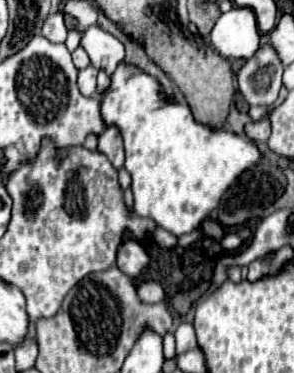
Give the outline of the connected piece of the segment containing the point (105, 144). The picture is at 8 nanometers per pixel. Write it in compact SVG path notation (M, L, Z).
M107 126L99 134L99 144L97 150L109 158L109 162L119 170L123 166L123 138L117 126Z

